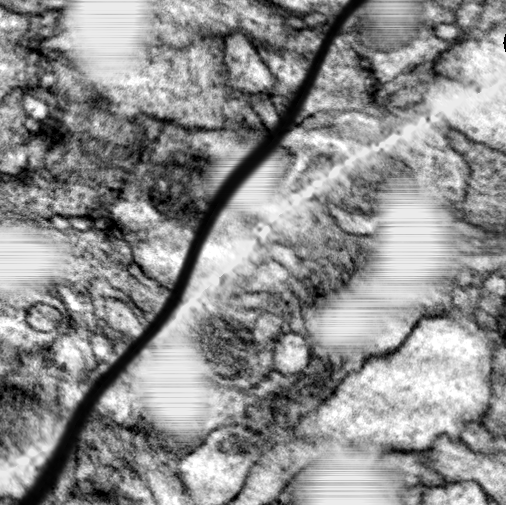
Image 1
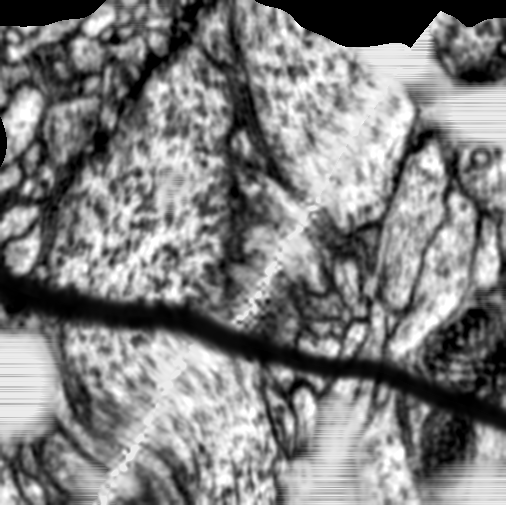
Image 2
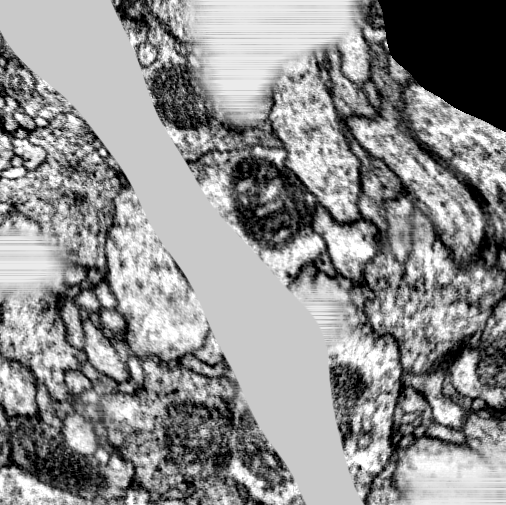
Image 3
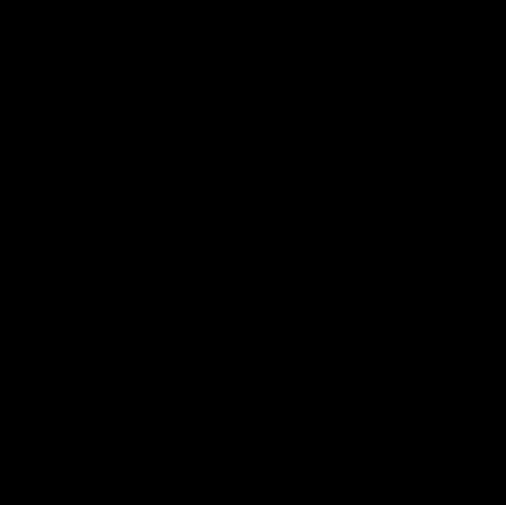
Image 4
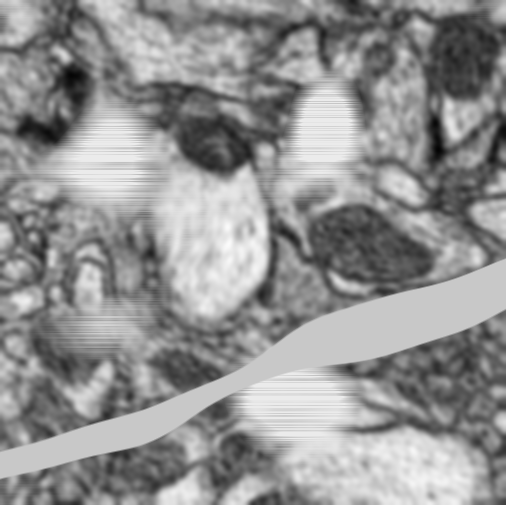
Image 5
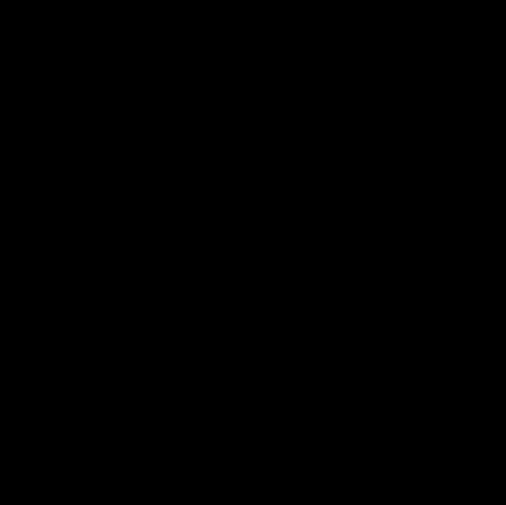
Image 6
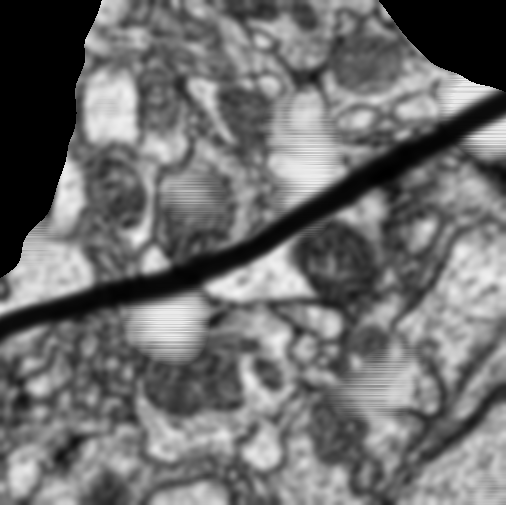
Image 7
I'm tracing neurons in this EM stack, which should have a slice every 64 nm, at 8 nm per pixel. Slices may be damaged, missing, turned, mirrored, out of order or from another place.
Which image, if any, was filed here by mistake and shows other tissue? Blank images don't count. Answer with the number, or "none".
2

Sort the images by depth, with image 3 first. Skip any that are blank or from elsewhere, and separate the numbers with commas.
3, 1, 5, 7

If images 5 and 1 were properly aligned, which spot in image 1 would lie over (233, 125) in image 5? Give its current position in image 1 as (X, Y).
(206, 167)

